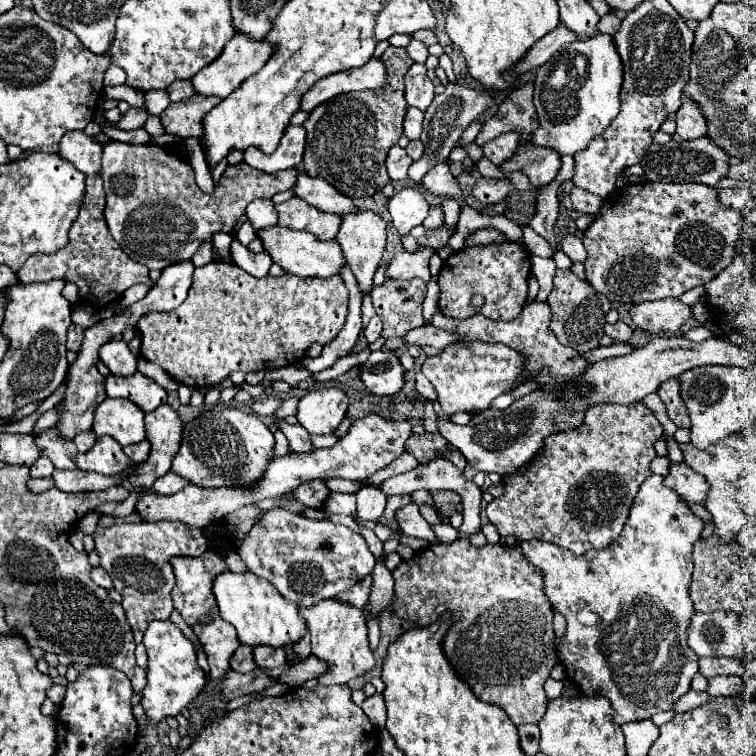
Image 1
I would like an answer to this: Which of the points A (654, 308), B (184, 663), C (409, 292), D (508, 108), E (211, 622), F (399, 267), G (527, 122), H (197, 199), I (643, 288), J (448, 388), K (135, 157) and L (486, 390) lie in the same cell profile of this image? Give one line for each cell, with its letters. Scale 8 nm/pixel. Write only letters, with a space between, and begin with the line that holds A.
A
B
C
D G
E
F
H K
I
J L

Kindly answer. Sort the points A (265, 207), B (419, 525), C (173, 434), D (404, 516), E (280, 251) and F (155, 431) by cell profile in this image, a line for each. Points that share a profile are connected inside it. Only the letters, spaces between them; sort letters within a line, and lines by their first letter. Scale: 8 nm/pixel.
A
B D
C F
E

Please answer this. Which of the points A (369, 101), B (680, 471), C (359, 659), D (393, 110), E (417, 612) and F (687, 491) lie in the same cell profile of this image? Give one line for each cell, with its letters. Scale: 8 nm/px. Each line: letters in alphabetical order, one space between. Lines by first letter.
A D
B F
C
E

